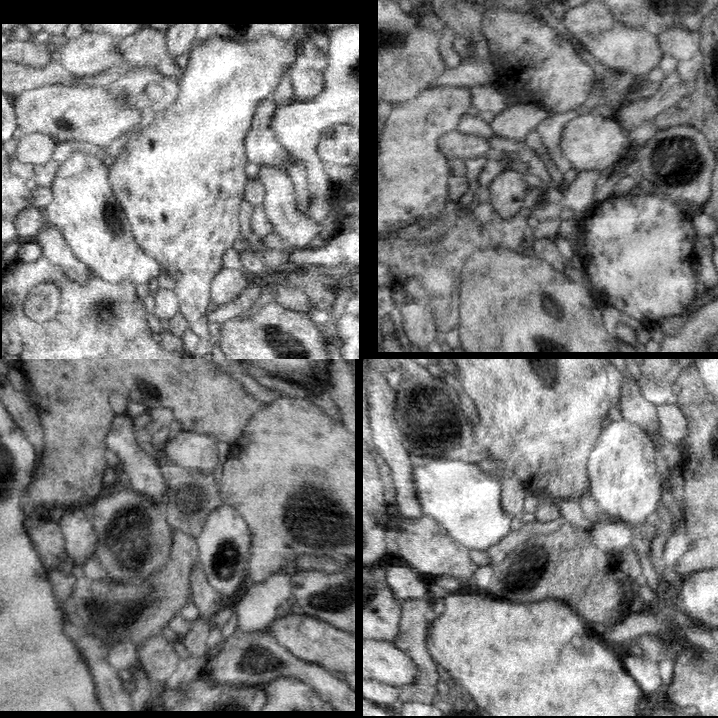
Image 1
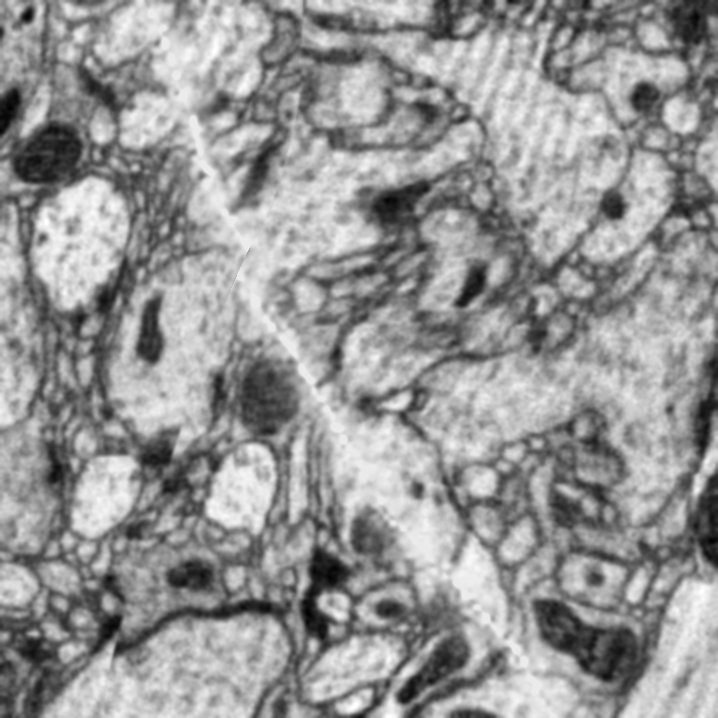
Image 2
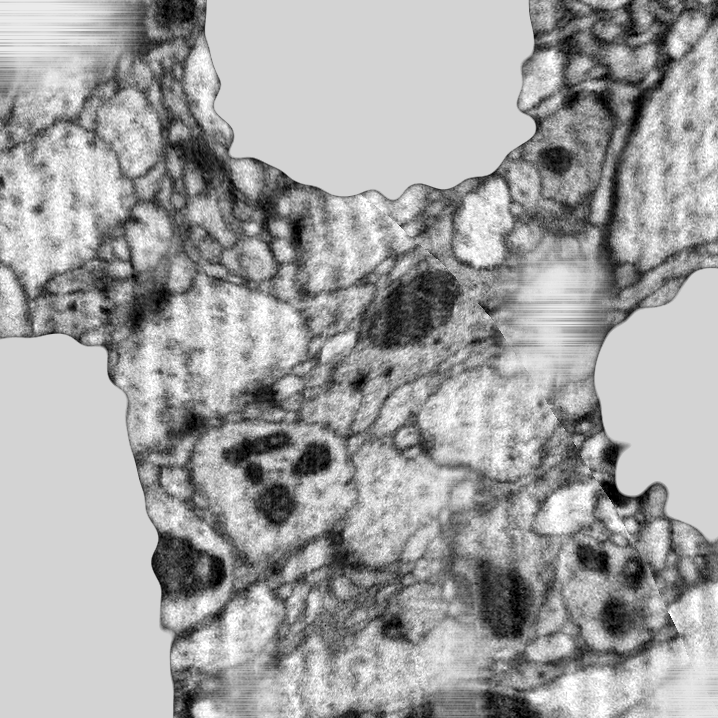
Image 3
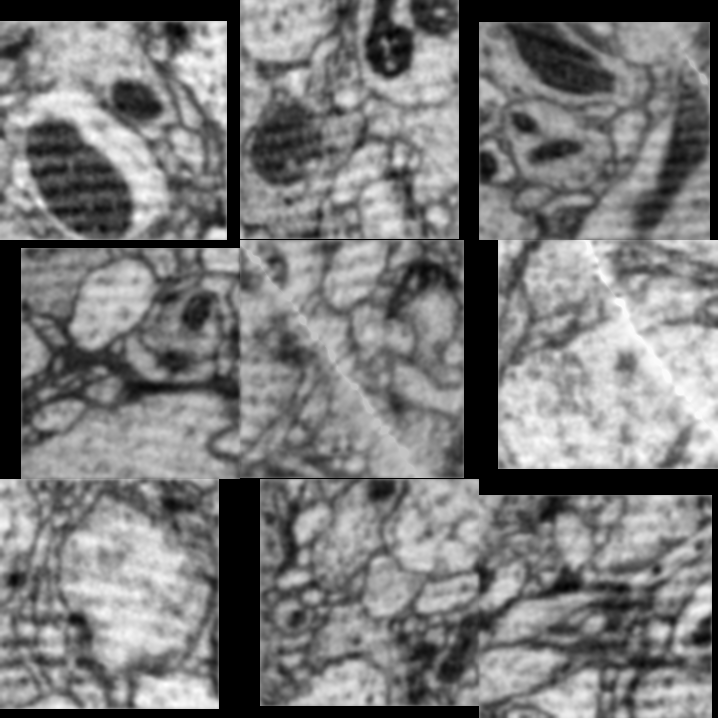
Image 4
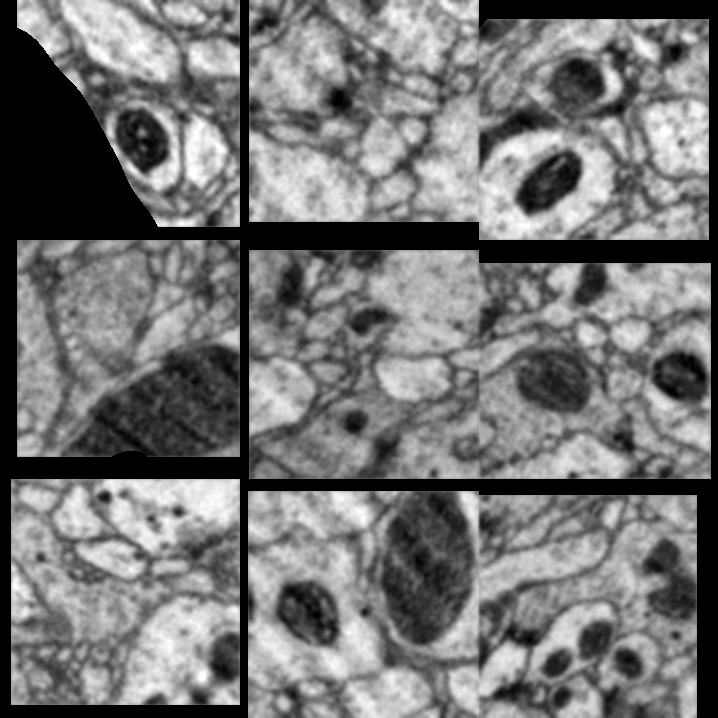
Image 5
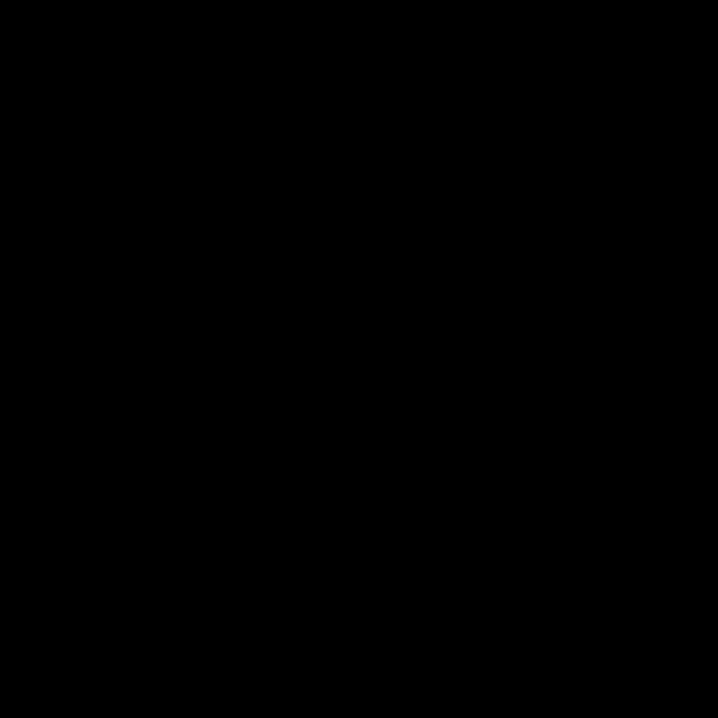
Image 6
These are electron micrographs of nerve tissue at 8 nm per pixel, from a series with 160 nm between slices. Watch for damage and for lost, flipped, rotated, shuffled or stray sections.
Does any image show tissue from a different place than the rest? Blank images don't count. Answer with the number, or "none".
none

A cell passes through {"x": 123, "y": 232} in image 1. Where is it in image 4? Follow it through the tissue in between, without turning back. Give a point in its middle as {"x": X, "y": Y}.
{"x": 354, "y": 268}

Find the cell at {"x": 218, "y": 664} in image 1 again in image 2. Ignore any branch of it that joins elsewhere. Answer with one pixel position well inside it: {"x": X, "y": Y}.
{"x": 458, "y": 653}

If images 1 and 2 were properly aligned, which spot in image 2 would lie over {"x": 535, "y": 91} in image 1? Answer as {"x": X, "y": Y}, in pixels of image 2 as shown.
{"x": 198, "y": 89}

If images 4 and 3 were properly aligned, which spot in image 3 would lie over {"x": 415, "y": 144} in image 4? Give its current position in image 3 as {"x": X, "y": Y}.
{"x": 399, "y": 464}

